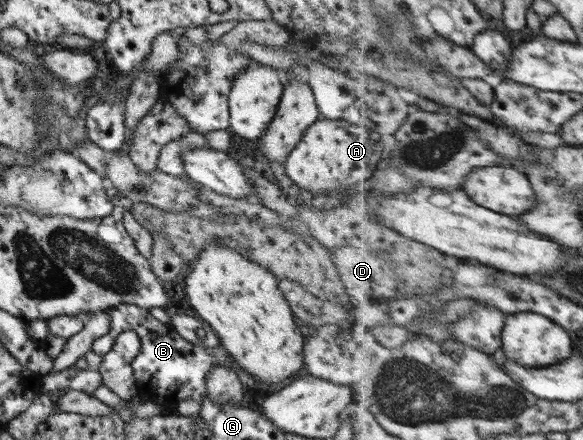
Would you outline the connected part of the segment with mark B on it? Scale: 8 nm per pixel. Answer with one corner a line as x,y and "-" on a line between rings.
117,304
106,309
111,316
106,334
92,341
91,350
99,357
104,356
113,345
114,339
124,331
134,331
139,338
138,354
132,359
132,376
135,383
135,392
144,401
163,406
172,411
177,402
187,398
199,404
207,396
204,380
212,365
223,366
237,375
247,374
231,359
226,349
220,344
214,348
199,347
184,340
170,324
160,323
154,319
146,308
134,304

